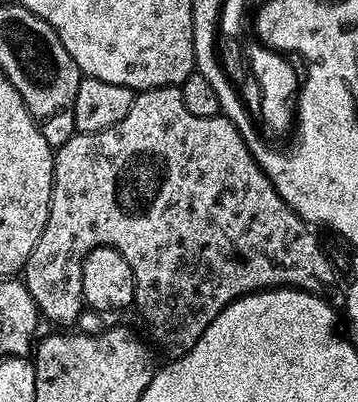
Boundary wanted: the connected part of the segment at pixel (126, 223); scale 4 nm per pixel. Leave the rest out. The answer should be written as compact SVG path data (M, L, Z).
M178 86L173 87L150 87L147 91L140 91L135 96L133 105L129 109L129 113L125 113L125 117L121 117L121 121L117 121L117 125L109 125L109 129L101 129L97 133L77 133L73 137L69 137L69 141L65 141L65 145L61 145L55 151L55 172L53 173L53 189L51 190L51 204L49 205L49 217L45 221L45 229L41 229L41 237L37 241L37 245L33 245L33 253L29 253L29 261L24 265L21 272L22 282L27 284L29 293L33 297L33 301L39 307L39 314L44 320L52 319L55 323L71 323L78 324L79 315L85 310L83 301L83 290L81 289L81 269L85 257L93 249L98 247L112 247L117 249L117 253L121 253L121 257L125 257L125 261L129 261L129 269L133 269L133 277L135 278L135 302L134 306L139 307L139 311L143 314L143 319L147 322L147 327L151 330L151 335L168 351L168 356L178 357L183 355L189 349L193 349L193 345L197 345L197 341L201 337L201 333L205 333L205 329L209 329L212 321L218 317L226 307L234 301L240 299L242 295L251 295L255 291L265 291L268 287L295 287L299 291L312 291L315 295L326 296L327 291L340 290L341 279L335 276L335 267L331 264L329 256L323 252L323 247L319 244L319 239L314 235L312 228L305 220L293 210L289 204L281 197L281 193L277 193L277 189L273 189L273 181L269 181L269 177L257 165L257 161L249 153L249 149L245 145L245 141L241 137L241 133L235 128L230 119L226 115L220 113L213 117L193 117L193 113L189 113L189 109L185 109L185 101L183 100L182 90Z

